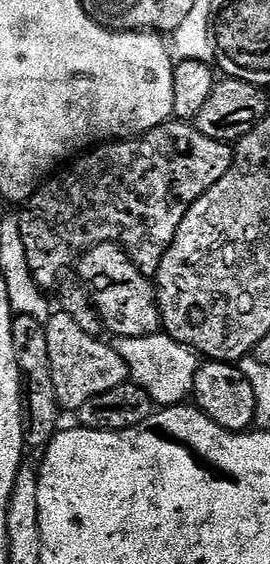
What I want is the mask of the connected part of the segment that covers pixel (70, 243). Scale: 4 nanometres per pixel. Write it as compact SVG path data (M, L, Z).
M167 121L160 124L158 127L152 128L150 131L145 131L144 134L135 138L106 141L101 145L95 146L93 149L87 150L85 153L79 154L69 166L62 169L67 169L67 171L59 170L53 177L47 178L42 186L34 192L33 197L21 208L22 213L20 212L17 216L20 234L24 241L24 250L27 253L28 269L31 270L31 275L35 282L42 289L48 289L48 287L50 287L50 289L57 288L60 276L63 274L61 271L64 270L65 267L73 268L78 262L78 256L81 255L87 247L95 243L118 244L118 246L125 251L126 256L136 265L136 269L140 269L140 273L151 277L157 276L160 261L164 257L166 250L172 245L172 241L176 237L176 233L180 229L180 225L184 221L188 209L205 191L212 189L212 185L216 185L216 181L220 181L220 177L224 177L224 173L228 173L228 169L232 165L233 156L234 152L231 144L212 141L212 137L204 137L204 133L200 133L186 121Z

